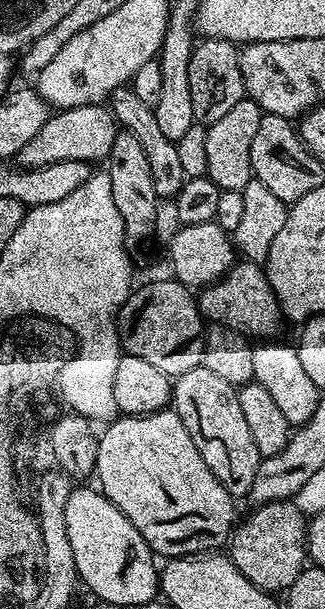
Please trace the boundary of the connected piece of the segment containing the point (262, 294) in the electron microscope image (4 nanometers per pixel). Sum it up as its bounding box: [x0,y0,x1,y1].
[197,262,285,341]

